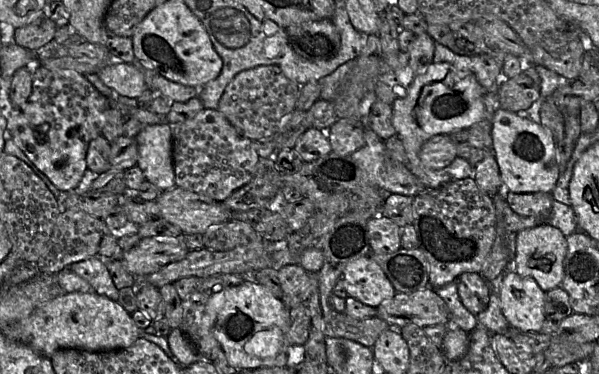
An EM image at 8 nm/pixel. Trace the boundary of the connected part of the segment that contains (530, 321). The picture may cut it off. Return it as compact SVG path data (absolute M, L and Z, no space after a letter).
M506 270L496 283L501 310L509 326L523 333L538 333L546 319L545 292L530 277Z

